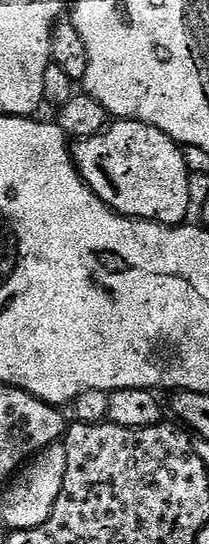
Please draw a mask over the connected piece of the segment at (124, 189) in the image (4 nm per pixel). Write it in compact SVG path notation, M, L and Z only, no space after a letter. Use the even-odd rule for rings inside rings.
M114 120L101 134L77 139L72 146L72 157L87 188L109 210L124 218L180 226L192 213L188 196L191 172L184 164L182 146L160 132L160 128L143 122Z

